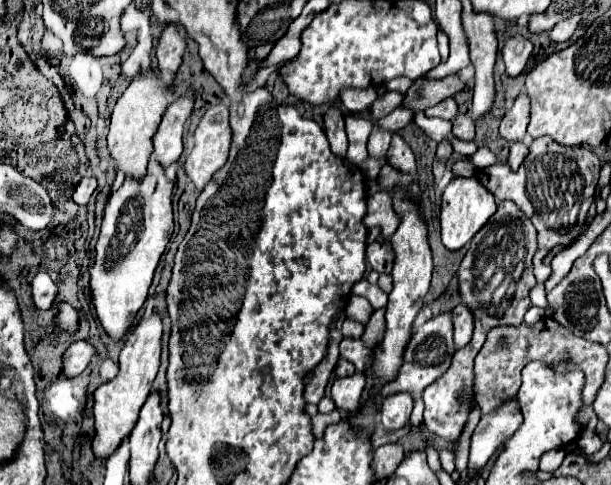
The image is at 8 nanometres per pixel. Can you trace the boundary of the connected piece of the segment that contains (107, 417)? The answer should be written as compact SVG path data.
M151 314L149 318L143 318L139 322L139 326L127 336L127 342L119 354L119 374L95 390L95 394L93 394L95 436L91 442L95 458L107 460L135 428L137 418L139 418L139 410L145 404L145 400L151 392L151 384L155 380L155 374L159 370L161 334L163 334L163 326L161 326L159 314Z

